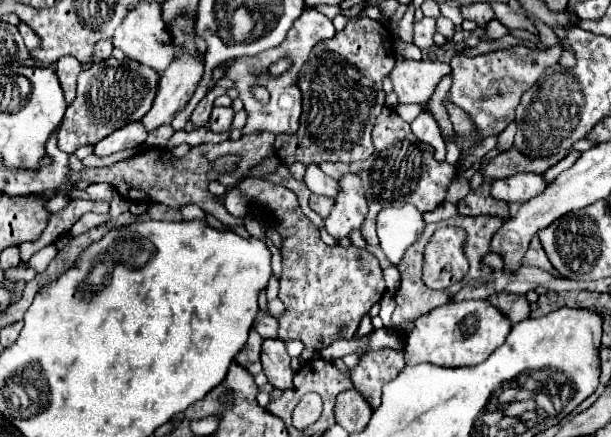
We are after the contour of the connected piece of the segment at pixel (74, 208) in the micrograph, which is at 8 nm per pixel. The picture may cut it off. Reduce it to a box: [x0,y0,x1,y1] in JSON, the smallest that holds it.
[20,200,110,262]

